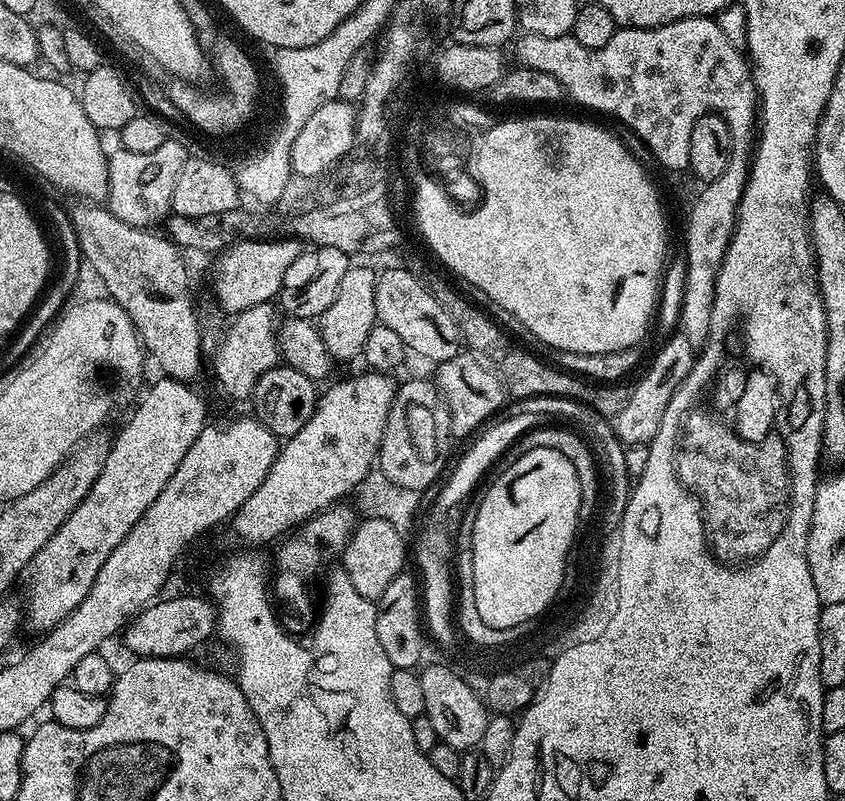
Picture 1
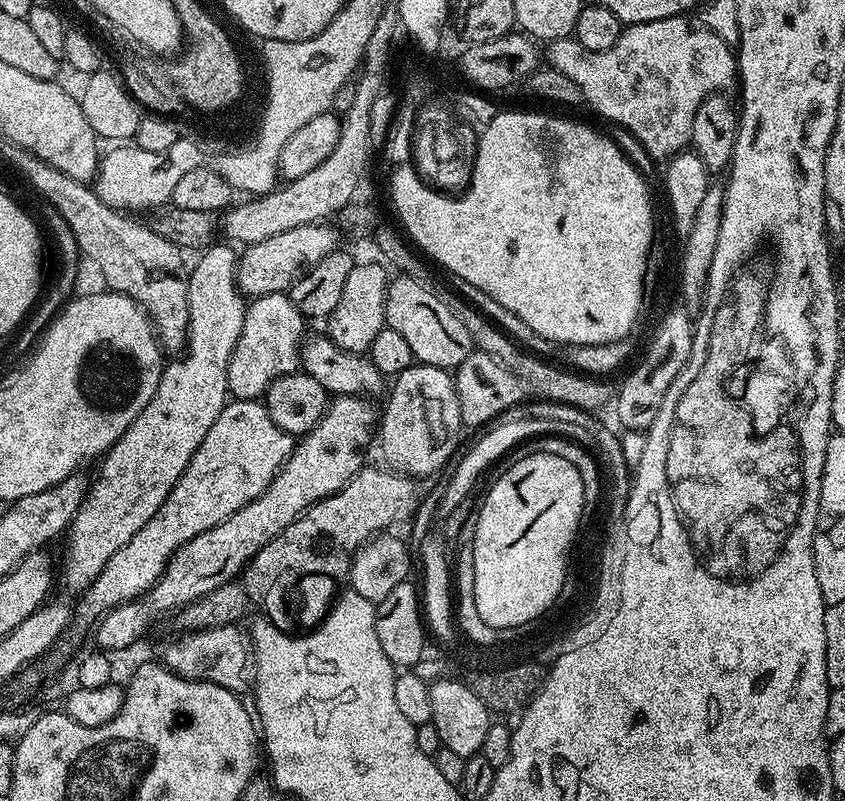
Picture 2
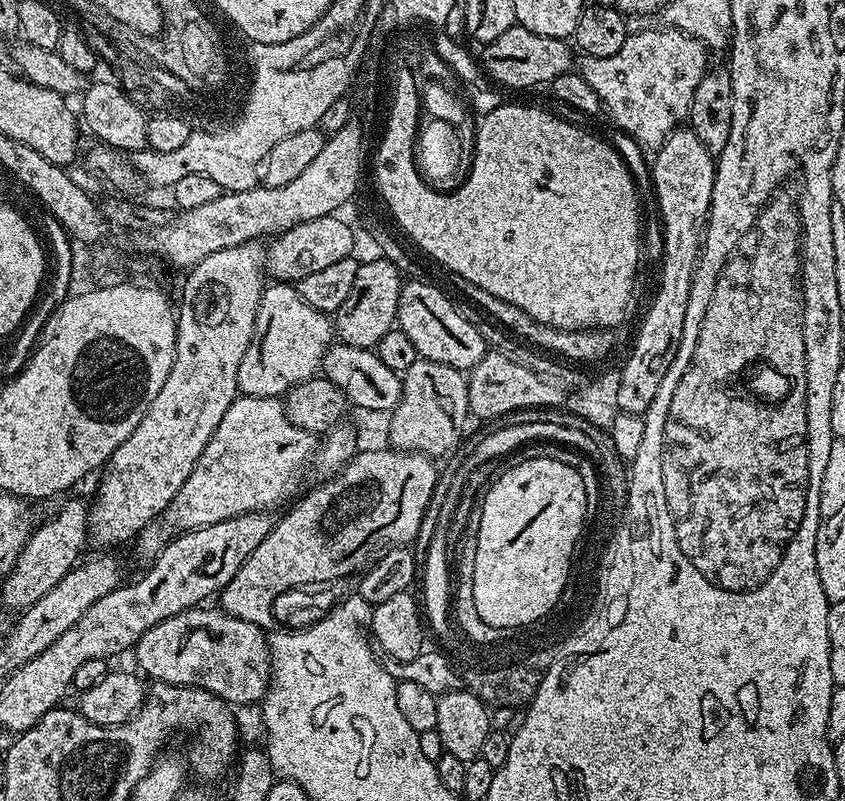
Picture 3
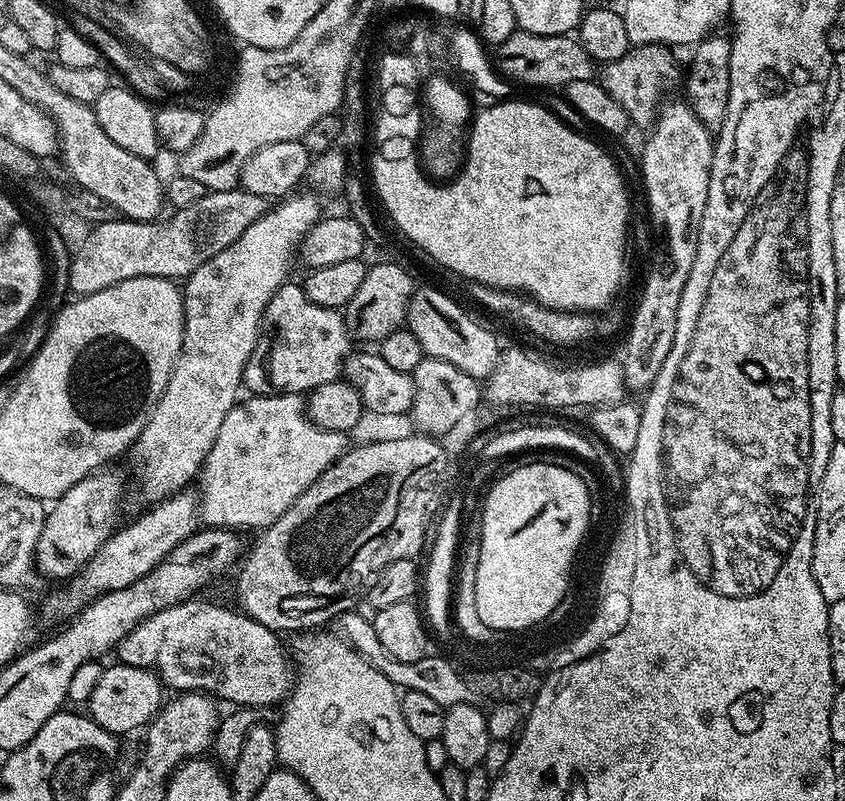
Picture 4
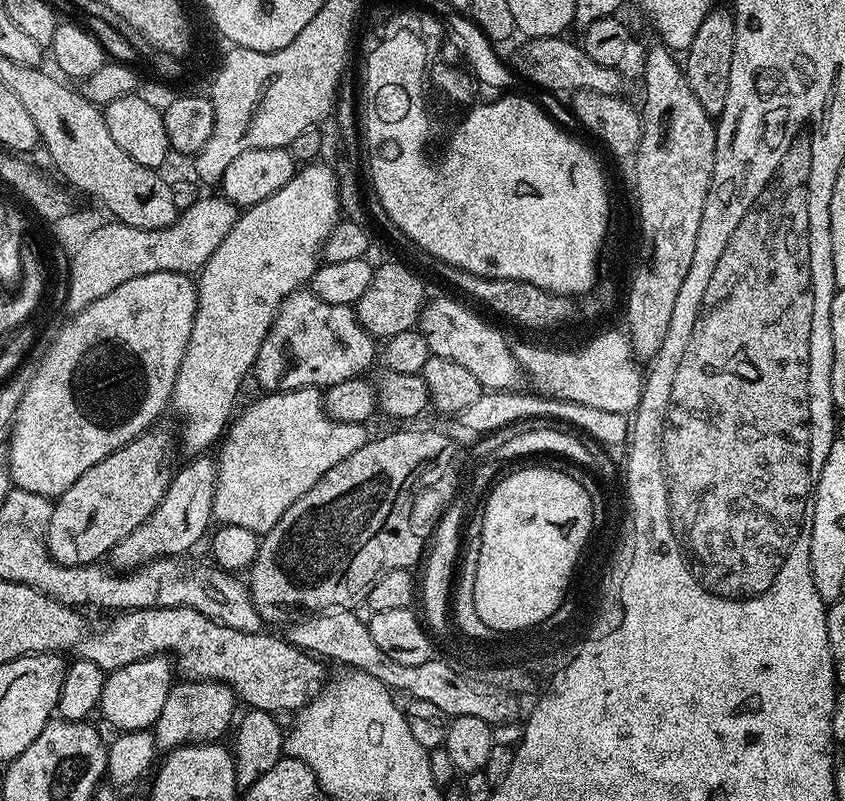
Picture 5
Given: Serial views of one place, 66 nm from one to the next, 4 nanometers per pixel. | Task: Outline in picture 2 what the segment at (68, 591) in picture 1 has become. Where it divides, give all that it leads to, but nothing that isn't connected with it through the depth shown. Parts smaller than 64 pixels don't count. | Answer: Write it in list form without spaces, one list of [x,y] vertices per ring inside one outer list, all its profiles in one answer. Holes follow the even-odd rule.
[[[216,247],[201,251],[200,261],[191,265],[188,274],[188,343],[184,345],[182,355],[176,358],[181,360],[165,363],[164,375],[160,377],[158,390],[154,390],[154,398],[150,398],[150,402],[146,402],[146,410],[130,422],[126,434],[122,434],[122,438],[118,438],[118,442],[104,453],[99,461],[100,473],[96,480],[94,476],[78,514],[68,525],[68,545],[64,548],[64,565],[61,568],[59,565],[58,576],[64,579],[65,586],[73,594],[89,588],[94,578],[98,578],[102,566],[110,562],[114,550],[122,550],[122,546],[126,546],[126,542],[130,542],[130,538],[134,538],[134,534],[138,534],[138,530],[158,514],[162,502],[166,502],[170,490],[174,490],[178,478],[182,478],[182,470],[186,470],[190,458],[194,458],[194,450],[198,450],[202,438],[206,438],[206,430],[214,426],[214,418],[218,418],[225,404],[229,403],[228,367],[242,334],[246,297],[236,285],[237,253]]]

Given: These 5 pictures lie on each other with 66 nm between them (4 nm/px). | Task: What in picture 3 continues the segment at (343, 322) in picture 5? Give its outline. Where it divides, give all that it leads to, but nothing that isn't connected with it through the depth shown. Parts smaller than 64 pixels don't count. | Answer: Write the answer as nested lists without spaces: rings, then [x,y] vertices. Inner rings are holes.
[[[272,282],[265,287],[256,315],[256,330],[246,354],[242,354],[242,366],[238,366],[241,396],[283,397],[293,386],[323,369],[326,350],[334,343],[334,324],[329,313],[314,310],[301,298],[299,287],[288,282]]]

